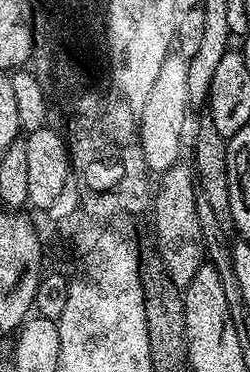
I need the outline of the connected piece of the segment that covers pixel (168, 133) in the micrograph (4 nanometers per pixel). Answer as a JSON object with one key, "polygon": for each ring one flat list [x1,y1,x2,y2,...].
{"polygon":[[180,56,165,59,163,68,159,68,159,76,155,76,155,84,151,84,151,92,144,95,139,106,139,123,141,122,141,155,145,157,146,167,150,171,160,172,178,165,181,154,181,125,185,122,185,113,191,110,187,96,188,61]]}

